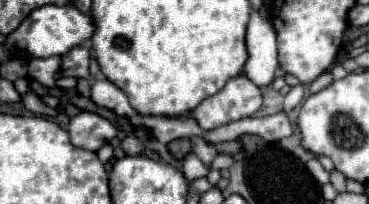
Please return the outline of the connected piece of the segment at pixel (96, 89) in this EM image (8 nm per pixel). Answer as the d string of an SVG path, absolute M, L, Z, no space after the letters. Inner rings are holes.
M97 80L91 86L91 100L97 106L109 108L119 116L135 116L137 112L131 108L127 96L109 80Z

